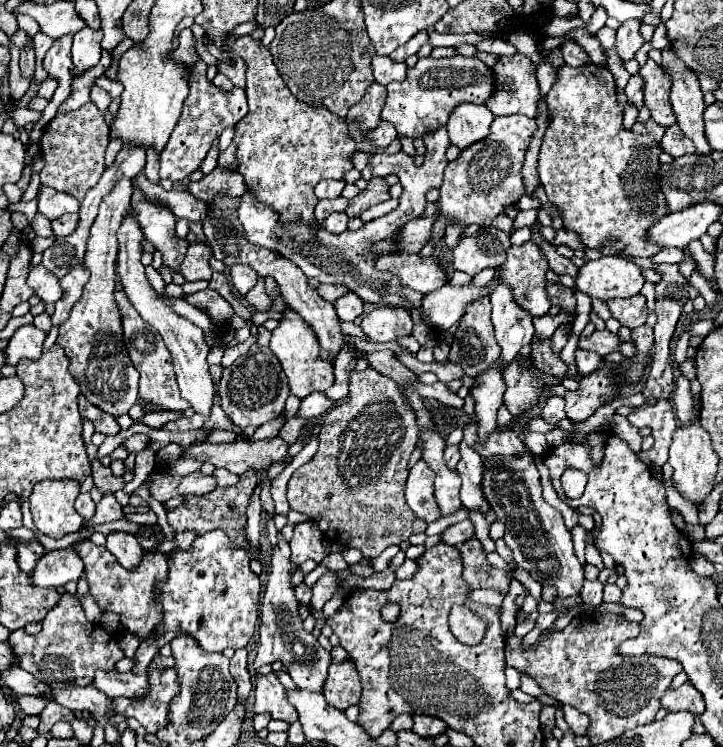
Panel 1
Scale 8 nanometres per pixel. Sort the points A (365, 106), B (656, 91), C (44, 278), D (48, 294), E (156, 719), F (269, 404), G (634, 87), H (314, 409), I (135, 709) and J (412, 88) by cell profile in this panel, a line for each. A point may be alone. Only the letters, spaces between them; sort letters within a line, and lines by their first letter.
A
B
C D
E I
F
G
H
J

